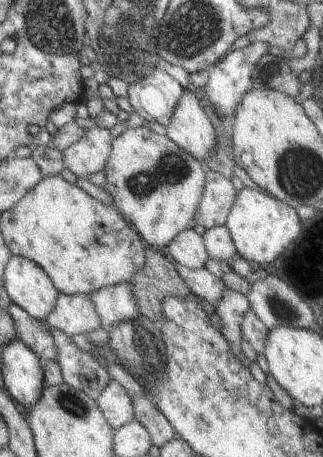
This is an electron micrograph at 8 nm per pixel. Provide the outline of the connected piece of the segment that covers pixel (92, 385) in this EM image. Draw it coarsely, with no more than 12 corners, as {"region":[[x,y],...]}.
{"region":[[46,325],[63,382],[96,399],[111,380],[104,365]]}

